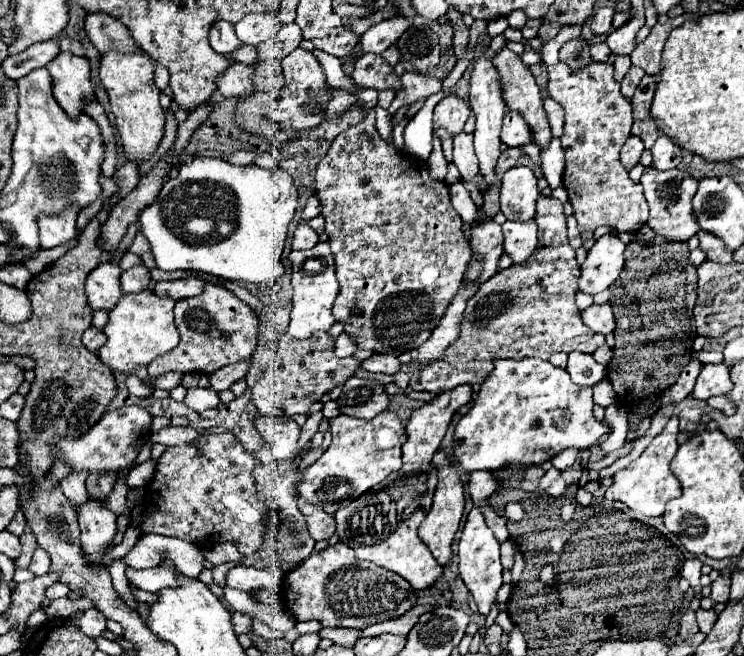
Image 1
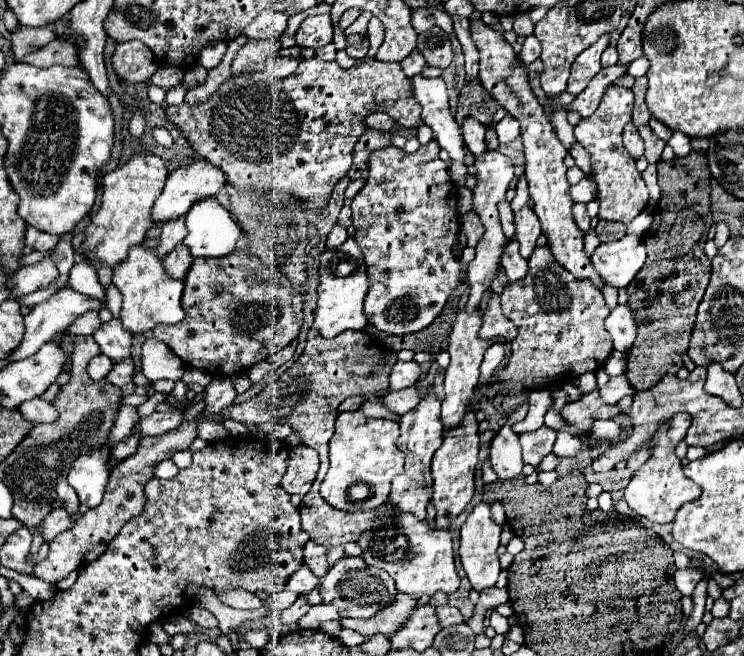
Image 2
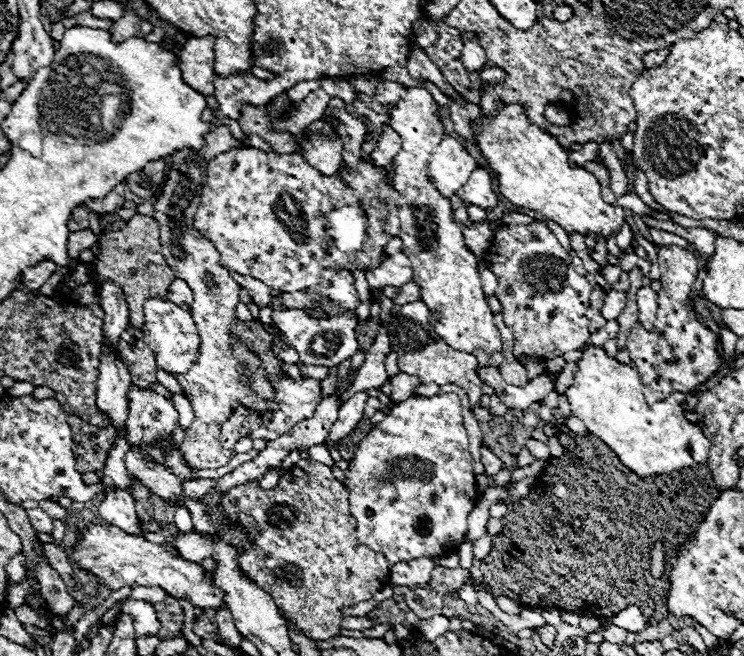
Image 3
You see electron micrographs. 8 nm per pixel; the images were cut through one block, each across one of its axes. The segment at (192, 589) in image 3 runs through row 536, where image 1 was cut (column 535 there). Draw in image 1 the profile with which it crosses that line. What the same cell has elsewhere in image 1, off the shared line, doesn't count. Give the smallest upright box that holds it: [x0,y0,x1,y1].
[492,48,552,148]

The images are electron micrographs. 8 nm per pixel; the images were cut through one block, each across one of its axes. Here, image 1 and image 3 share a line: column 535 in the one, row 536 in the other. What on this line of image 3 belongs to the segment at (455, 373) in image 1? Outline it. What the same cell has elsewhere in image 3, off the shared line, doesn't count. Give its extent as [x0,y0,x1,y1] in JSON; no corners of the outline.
[222,466,390,640]

